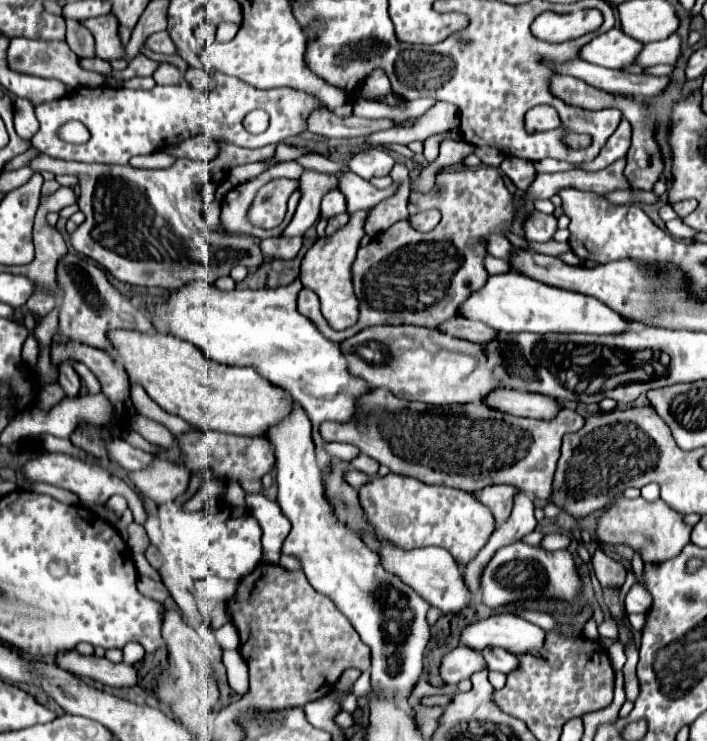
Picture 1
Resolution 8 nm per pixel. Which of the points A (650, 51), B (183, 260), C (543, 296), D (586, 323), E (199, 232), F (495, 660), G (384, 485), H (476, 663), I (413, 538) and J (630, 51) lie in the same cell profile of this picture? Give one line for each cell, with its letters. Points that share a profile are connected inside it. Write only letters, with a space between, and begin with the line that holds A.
A
B E
C D
F
G I
H
J

